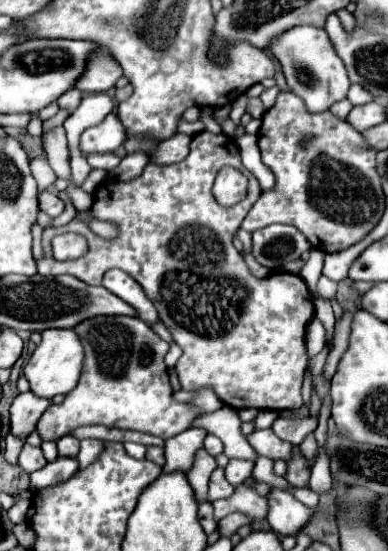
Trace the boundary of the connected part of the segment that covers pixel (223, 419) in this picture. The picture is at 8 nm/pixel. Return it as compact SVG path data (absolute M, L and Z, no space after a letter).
M224 405L222 409L218 409L214 413L206 413L200 419L196 419L194 425L220 437L224 443L224 453L230 459L248 459L248 461L256 463L258 453L250 447L250 443L246 443L246 437L242 435L242 431L240 431L242 421L240 421L236 409Z

